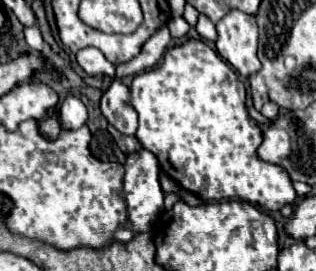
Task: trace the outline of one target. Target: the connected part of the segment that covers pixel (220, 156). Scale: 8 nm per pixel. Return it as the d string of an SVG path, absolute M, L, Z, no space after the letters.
M188 39L186 43L166 51L162 65L136 75L130 87L130 101L140 121L136 131L138 141L144 149L156 155L160 169L186 191L204 201L238 197L266 211L280 211L284 205L294 203L296 191L288 173L282 167L270 165L256 155L256 149L262 143L262 131L260 125L246 113L244 83L238 79L234 69L204 41Z

